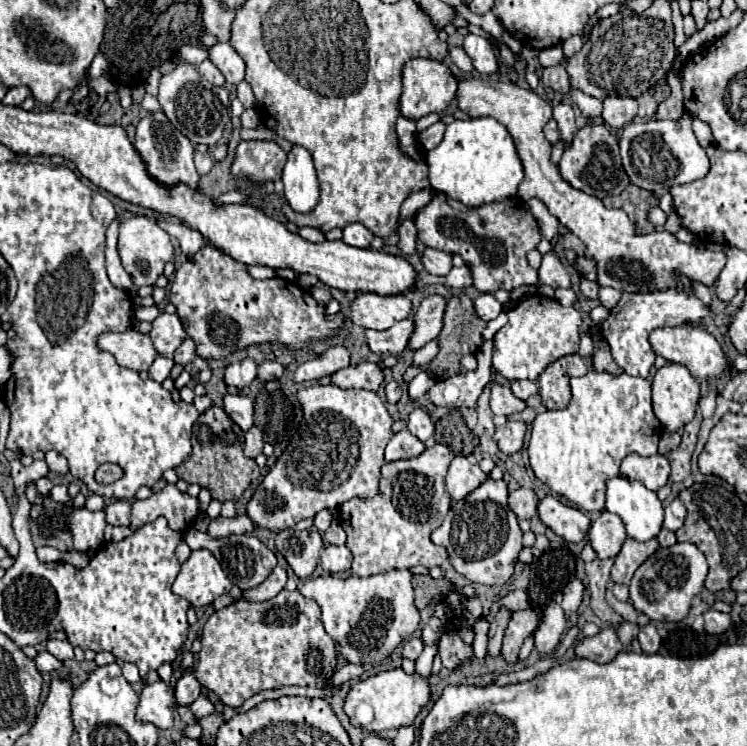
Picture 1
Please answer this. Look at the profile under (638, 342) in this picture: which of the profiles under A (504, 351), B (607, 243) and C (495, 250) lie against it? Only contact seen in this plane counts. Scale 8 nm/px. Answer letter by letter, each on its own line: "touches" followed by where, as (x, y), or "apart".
A: apart
B: touches (666, 289)
C: apart

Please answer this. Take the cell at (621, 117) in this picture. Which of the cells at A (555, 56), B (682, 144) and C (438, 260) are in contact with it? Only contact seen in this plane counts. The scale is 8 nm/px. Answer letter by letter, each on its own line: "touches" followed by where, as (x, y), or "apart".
A: apart
B: touches (628, 123)
C: apart

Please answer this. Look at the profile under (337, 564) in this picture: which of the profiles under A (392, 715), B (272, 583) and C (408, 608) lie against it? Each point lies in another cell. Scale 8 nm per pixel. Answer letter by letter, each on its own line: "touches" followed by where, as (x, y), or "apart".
A: apart
B: apart
C: touches (333, 574)

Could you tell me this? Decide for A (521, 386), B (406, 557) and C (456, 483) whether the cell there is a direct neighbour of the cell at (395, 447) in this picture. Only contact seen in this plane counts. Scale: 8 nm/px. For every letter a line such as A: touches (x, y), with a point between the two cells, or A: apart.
A: apart
B: touches (410, 457)
C: apart

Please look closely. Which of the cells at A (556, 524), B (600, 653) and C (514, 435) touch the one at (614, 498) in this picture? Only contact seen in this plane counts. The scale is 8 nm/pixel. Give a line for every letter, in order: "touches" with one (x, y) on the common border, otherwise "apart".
A: apart
B: apart
C: apart

